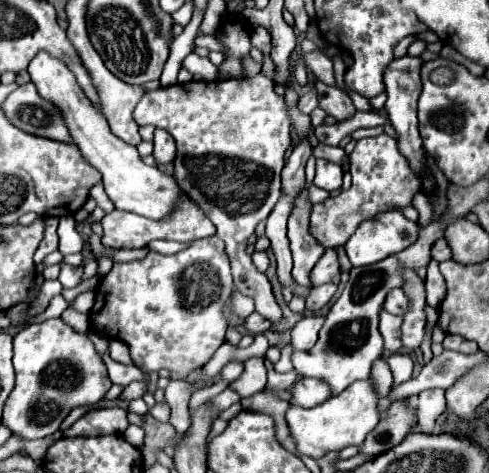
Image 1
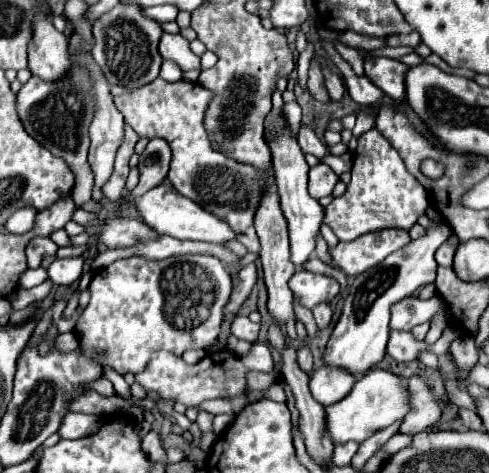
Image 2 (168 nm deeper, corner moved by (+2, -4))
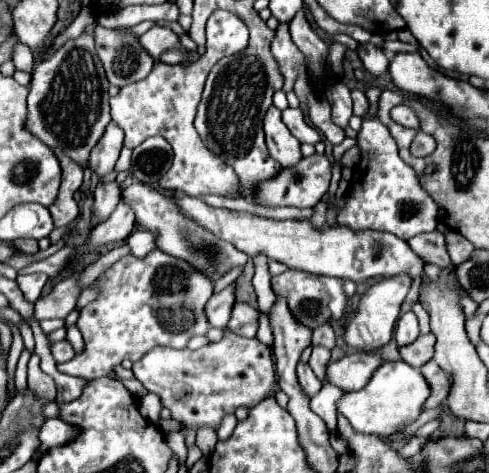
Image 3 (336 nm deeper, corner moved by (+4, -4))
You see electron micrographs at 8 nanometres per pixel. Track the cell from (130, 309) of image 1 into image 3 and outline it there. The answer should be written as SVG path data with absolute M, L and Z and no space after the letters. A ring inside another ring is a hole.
M160 250L144 258L124 256L100 278L100 298L80 310L78 330L84 336L84 352L66 364L58 364L62 374L94 380L114 372L122 360L138 362L150 348L186 348L188 340L206 334L208 322L204 306L214 292L214 284L184 260L174 260Z

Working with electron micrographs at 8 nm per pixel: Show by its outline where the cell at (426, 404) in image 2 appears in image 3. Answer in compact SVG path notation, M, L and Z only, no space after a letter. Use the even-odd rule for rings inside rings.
M430 360L428 364L424 364L420 370L422 370L424 378L430 382L430 388L432 388L432 394L430 394L430 398L426 400L424 406L426 408L436 408L436 406L442 404L442 400L450 392L450 386L452 386L450 376L446 372L442 372L442 368L438 368L438 364L434 360Z

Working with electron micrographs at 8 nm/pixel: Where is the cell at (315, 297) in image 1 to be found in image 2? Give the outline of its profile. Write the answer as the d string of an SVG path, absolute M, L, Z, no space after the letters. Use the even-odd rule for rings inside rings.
M320 302L312 308L312 314L314 314L314 320L318 324L318 328L324 328L330 324L330 318L332 318L332 308L328 302Z

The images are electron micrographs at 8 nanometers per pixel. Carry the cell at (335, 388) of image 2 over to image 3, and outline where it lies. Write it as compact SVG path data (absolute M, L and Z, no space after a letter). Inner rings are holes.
M354 352L328 364L328 380L344 392L362 390L382 362L382 356L376 352Z

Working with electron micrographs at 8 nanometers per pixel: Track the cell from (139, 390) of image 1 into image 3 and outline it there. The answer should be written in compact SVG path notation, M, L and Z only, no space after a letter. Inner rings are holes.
M230 328L218 342L206 344L200 350L174 350L158 346L132 366L134 376L148 392L162 398L162 406L172 412L172 418L182 424L182 430L198 430L202 426L218 430L226 414L236 408L254 408L272 390L276 390L276 368L272 366L272 350L258 338L242 338Z

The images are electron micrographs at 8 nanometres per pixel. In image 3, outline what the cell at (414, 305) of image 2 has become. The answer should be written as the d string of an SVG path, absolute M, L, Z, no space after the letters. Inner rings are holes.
M406 312L398 324L396 324L396 332L394 332L394 338L398 342L398 348L406 346L406 344L412 344L416 338L420 336L420 328L418 328L418 320L414 316L414 312Z

